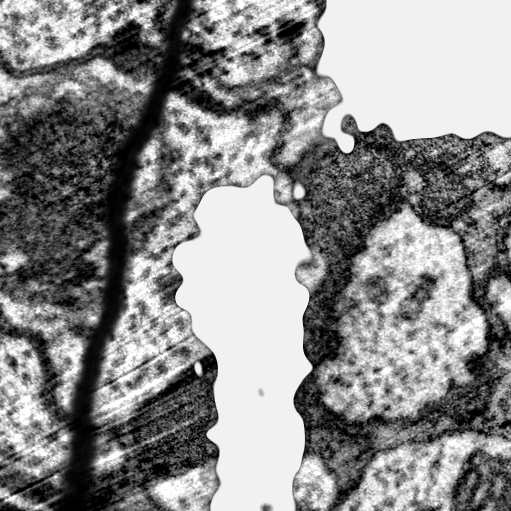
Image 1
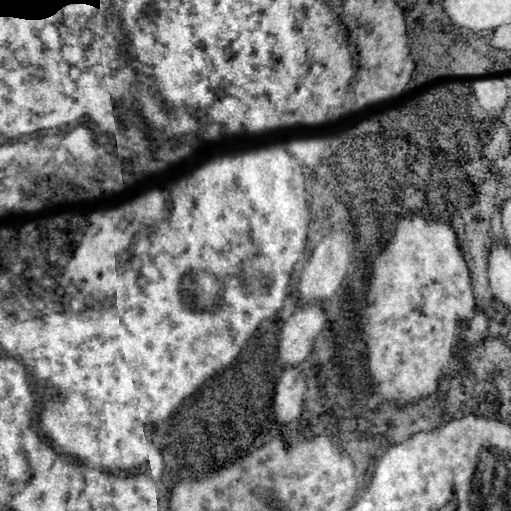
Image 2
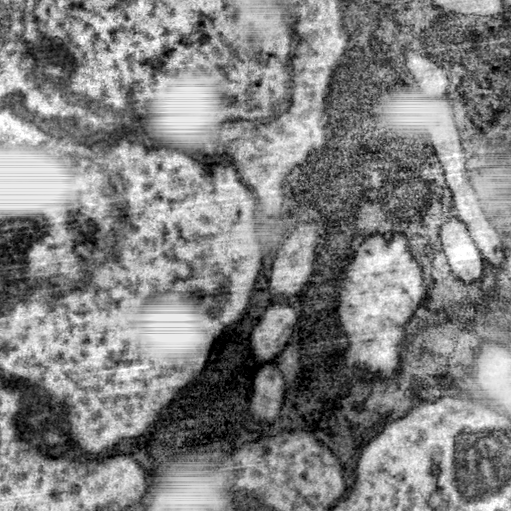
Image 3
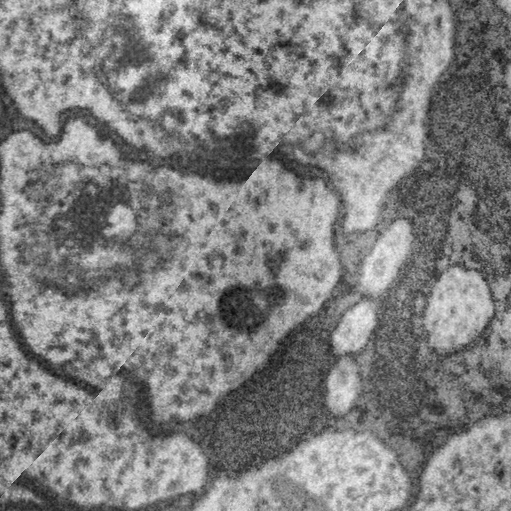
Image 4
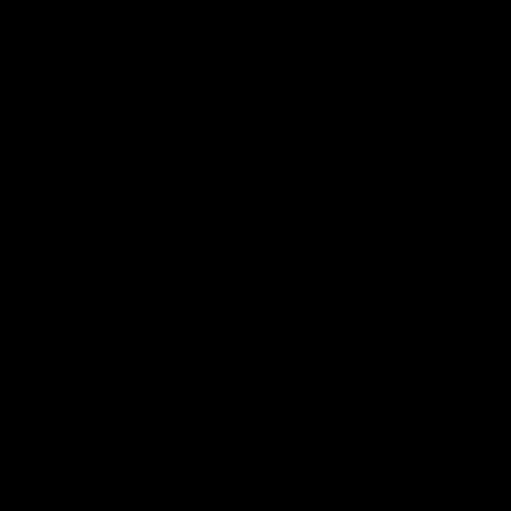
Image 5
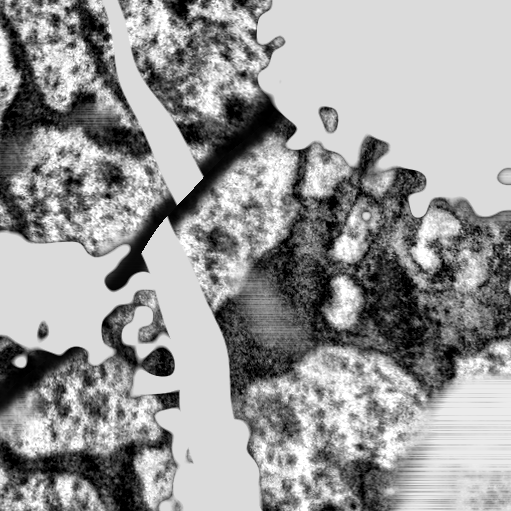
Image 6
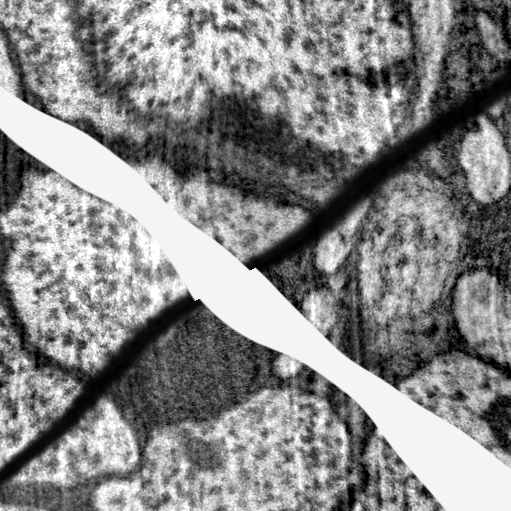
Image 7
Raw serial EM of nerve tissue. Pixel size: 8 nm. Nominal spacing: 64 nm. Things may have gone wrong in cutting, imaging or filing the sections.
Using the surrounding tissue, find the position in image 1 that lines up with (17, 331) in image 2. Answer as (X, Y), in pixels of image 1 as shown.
(30, 303)

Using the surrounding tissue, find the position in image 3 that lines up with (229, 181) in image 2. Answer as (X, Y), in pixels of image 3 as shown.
(188, 216)

